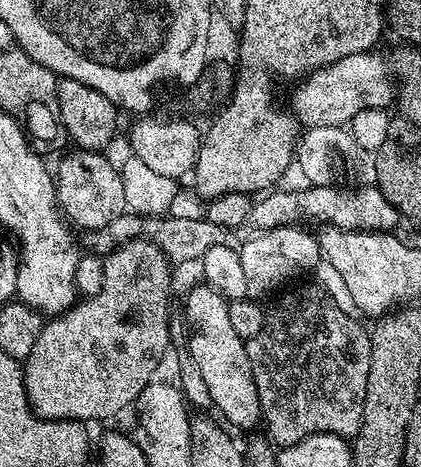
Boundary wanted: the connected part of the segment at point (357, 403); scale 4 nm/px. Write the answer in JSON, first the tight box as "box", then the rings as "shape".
{"box":[246,285,371,448],"shape":[[[318,285],[310,286],[299,287],[296,291],[284,290],[278,296],[280,299],[272,305],[271,311],[269,307],[264,314],[261,333],[246,340],[253,381],[257,385],[261,419],[265,427],[267,423],[266,434],[280,448],[300,443],[310,435],[354,437],[363,424],[371,352],[368,328],[363,328],[354,314],[346,315],[343,312],[346,310],[328,295],[325,288]]]}

